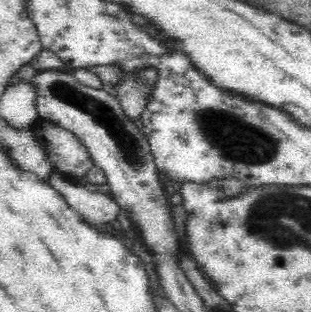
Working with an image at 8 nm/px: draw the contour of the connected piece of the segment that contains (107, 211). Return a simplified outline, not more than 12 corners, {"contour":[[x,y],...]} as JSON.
{"contour":[[58,171],[48,183],[92,226],[114,221],[120,206]]}

